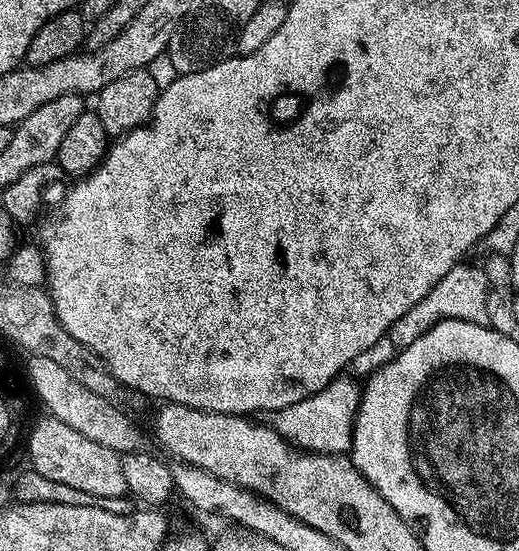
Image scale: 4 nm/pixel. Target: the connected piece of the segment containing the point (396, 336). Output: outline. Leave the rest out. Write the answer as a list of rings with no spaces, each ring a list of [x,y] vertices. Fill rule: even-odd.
[[[460,264],[454,266],[433,288],[423,297],[420,302],[413,304],[401,320],[397,320],[389,331],[389,342],[395,348],[402,348],[413,344],[422,334],[428,333],[433,328],[433,324],[444,322],[445,320],[465,320],[475,325],[484,325],[487,321],[486,316],[486,293],[489,292],[489,284],[486,283],[486,272],[482,265],[467,266]]]

